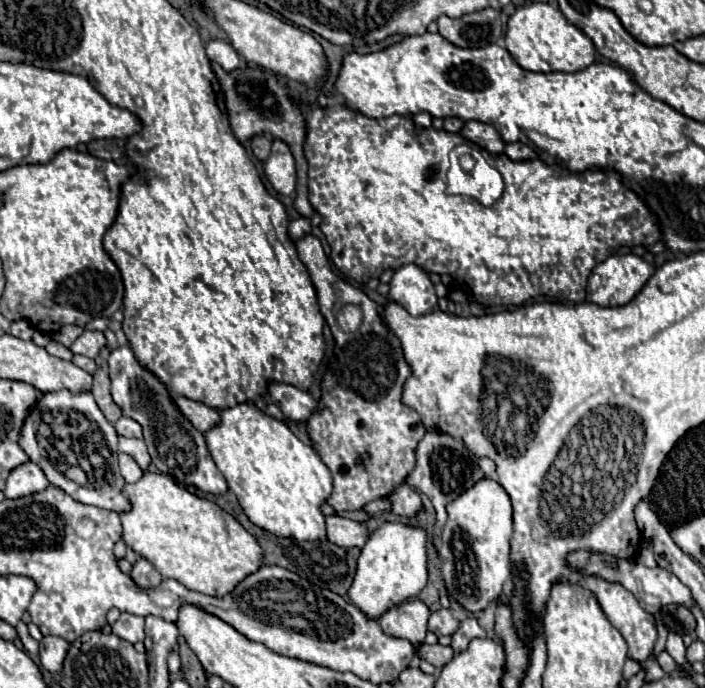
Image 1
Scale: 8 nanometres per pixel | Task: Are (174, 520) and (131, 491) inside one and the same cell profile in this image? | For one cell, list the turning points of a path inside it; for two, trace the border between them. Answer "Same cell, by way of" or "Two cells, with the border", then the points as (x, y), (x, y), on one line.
Same cell, by way of (153, 506)

